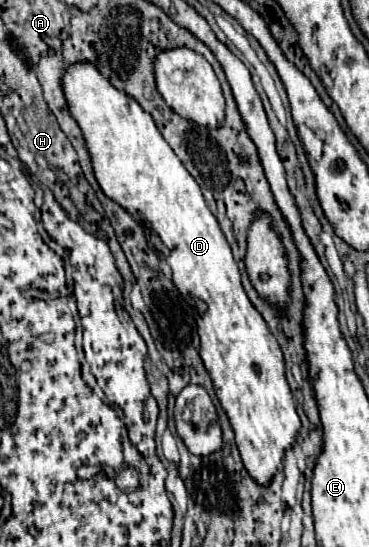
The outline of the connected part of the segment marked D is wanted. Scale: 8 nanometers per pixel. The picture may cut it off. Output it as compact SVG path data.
M75 62L67 66L67 70L63 72L63 94L69 106L69 114L75 118L85 136L95 178L105 196L123 206L133 218L143 222L147 226L147 234L157 234L169 248L165 260L171 266L175 288L197 308L195 322L201 336L201 358L213 380L215 394L233 426L235 444L239 448L243 466L247 468L251 478L255 478L255 482L269 486L273 476L281 468L285 452L295 444L299 436L301 418L297 414L297 406L285 378L283 352L241 286L239 268L233 260L231 246L227 244L217 218L209 210L195 178L187 172L171 146L159 134L159 128L155 126L151 114L147 114L129 94L115 90L115 86L107 82L107 76L103 76L95 64Z

